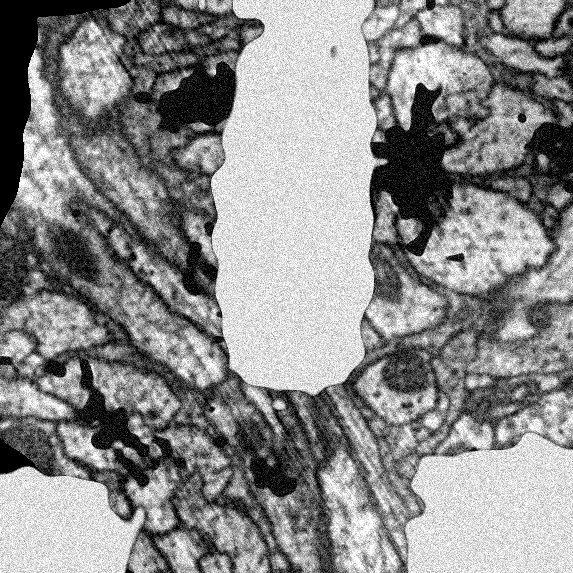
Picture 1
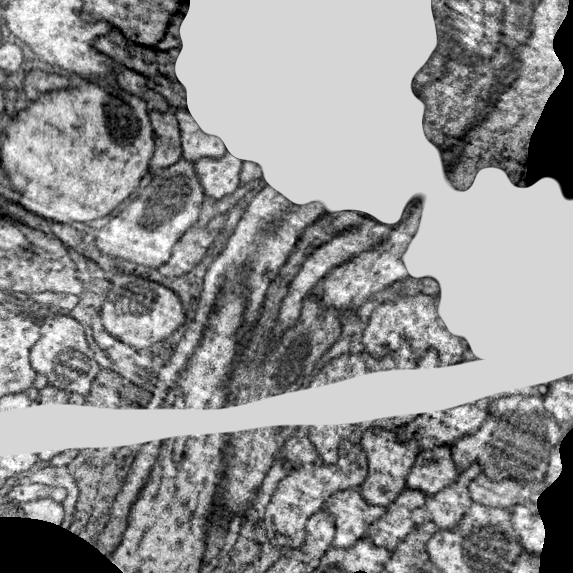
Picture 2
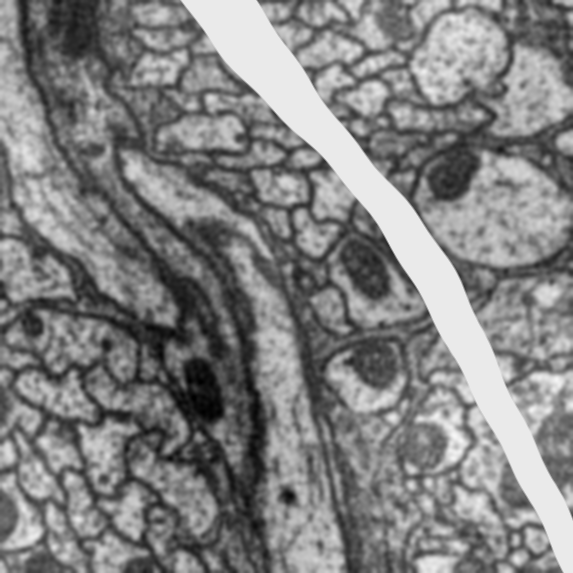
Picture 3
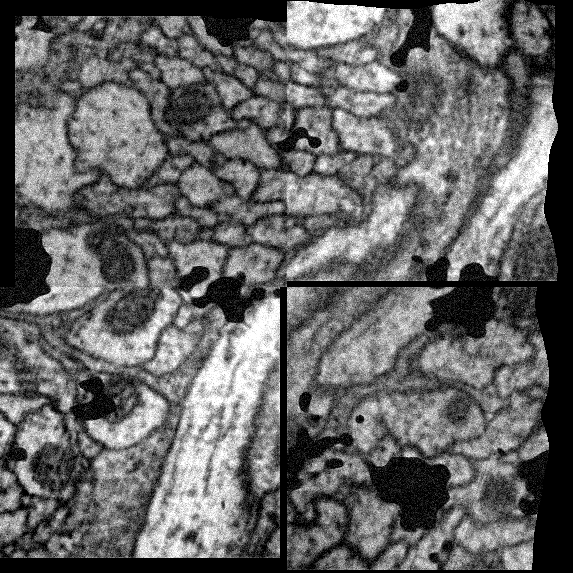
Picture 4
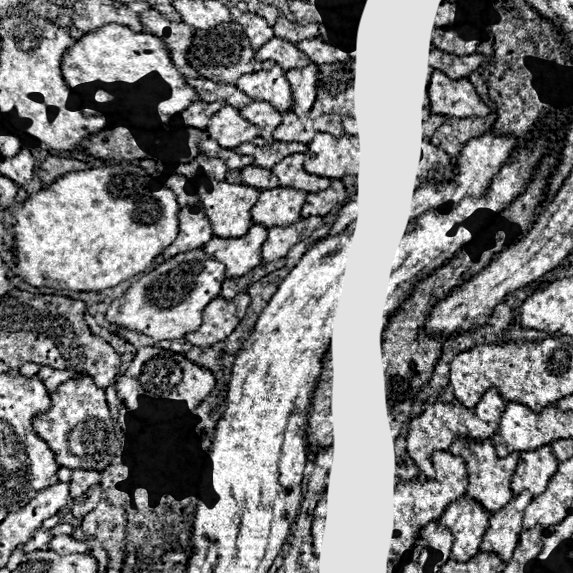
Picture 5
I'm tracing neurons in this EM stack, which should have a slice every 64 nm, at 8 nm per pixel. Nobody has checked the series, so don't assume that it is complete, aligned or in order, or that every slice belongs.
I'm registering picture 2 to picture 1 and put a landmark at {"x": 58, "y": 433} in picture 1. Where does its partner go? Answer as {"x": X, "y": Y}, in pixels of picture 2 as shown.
{"x": 484, "y": 413}

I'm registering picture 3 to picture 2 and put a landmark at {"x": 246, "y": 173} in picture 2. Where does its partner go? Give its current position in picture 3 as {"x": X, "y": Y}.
{"x": 284, "y": 226}

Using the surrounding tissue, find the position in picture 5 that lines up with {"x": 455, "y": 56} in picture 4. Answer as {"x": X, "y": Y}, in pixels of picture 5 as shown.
{"x": 540, "y": 12}

